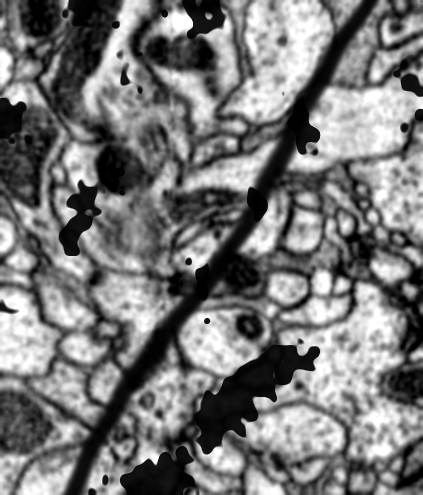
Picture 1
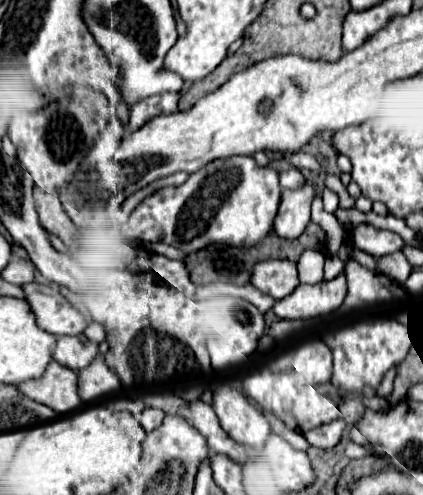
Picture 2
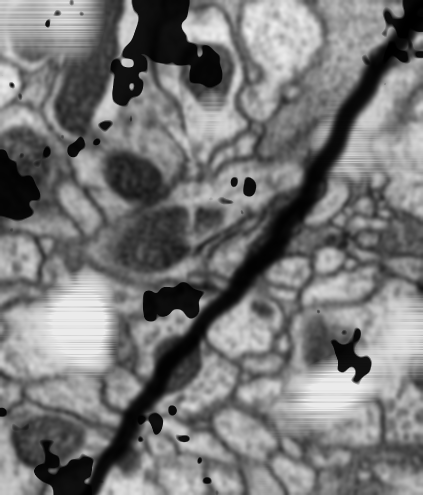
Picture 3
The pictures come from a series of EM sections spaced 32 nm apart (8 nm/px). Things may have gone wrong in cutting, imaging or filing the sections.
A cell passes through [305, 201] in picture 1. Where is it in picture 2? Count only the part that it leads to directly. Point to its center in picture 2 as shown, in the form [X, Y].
[291, 180]

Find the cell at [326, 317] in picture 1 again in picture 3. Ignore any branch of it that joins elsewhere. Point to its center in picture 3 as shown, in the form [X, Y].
[346, 287]

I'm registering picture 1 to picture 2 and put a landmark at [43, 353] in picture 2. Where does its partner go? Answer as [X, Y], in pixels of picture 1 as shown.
[46, 345]

